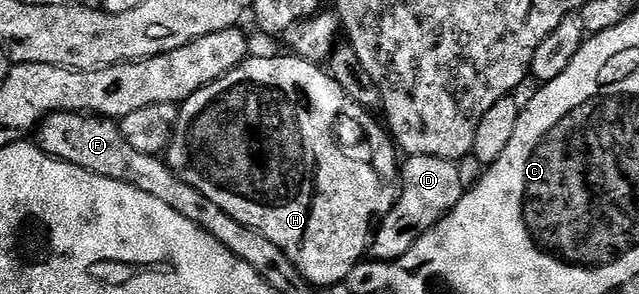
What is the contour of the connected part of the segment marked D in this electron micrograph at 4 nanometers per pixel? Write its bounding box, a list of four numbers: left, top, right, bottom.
[369,156,464,260]

